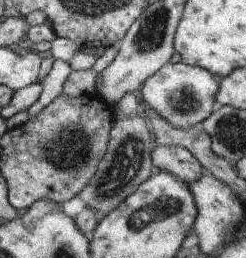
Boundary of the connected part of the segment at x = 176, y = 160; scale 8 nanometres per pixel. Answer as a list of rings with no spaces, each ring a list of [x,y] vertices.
[[[156,144],[151,157],[153,164],[160,170],[166,171],[178,179],[184,179],[188,183],[198,181],[206,173],[206,169],[196,156],[183,147],[166,147]]]

